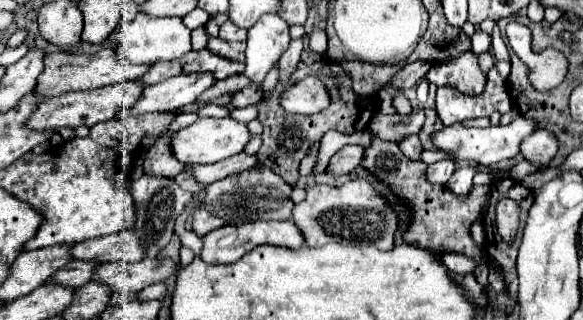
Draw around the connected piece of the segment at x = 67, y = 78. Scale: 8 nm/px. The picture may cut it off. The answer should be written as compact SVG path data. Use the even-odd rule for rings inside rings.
M103 48L93 56L73 56L73 54L65 54L63 50L47 52L45 70L39 76L35 92L41 98L53 98L53 96L59 96L59 94L65 94L71 90L93 90L93 88L117 84L123 80L137 80L137 78L145 76L145 72L149 72L149 68L151 68L151 64L149 66L131 64L131 62L117 58L113 48Z

